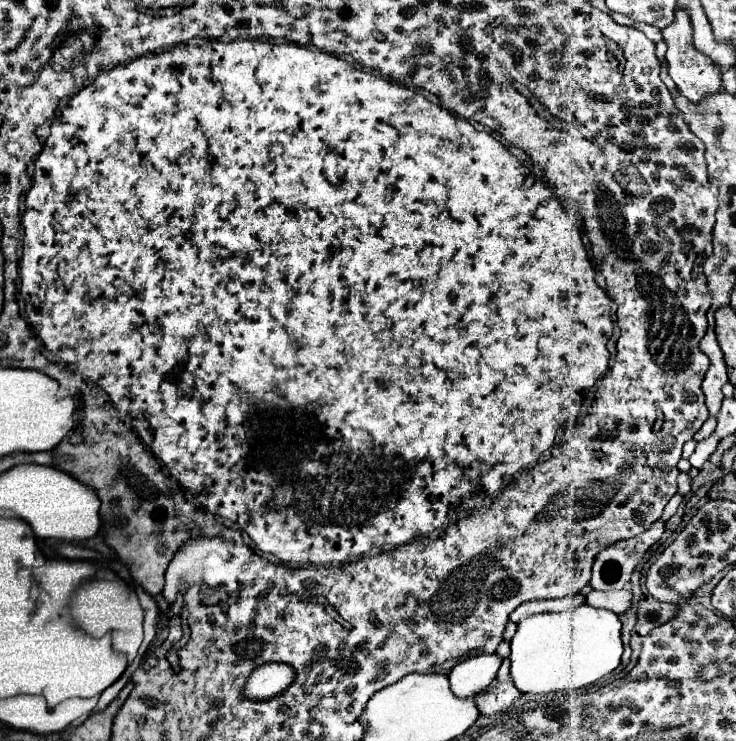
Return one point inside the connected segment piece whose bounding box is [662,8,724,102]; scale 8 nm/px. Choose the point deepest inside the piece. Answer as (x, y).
(696, 76)

